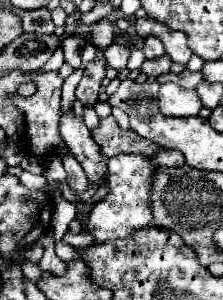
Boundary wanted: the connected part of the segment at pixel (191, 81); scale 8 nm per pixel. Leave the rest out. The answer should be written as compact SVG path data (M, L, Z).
M182 71L182 73L178 73L178 75L174 75L174 73L166 73L166 75L160 75L160 77L156 77L156 81L158 83L176 83L176 85L180 85L180 87L184 87L184 89L196 89L196 85L200 83L204 79L204 75L202 75L202 71L198 71L198 73L192 73L192 71Z

